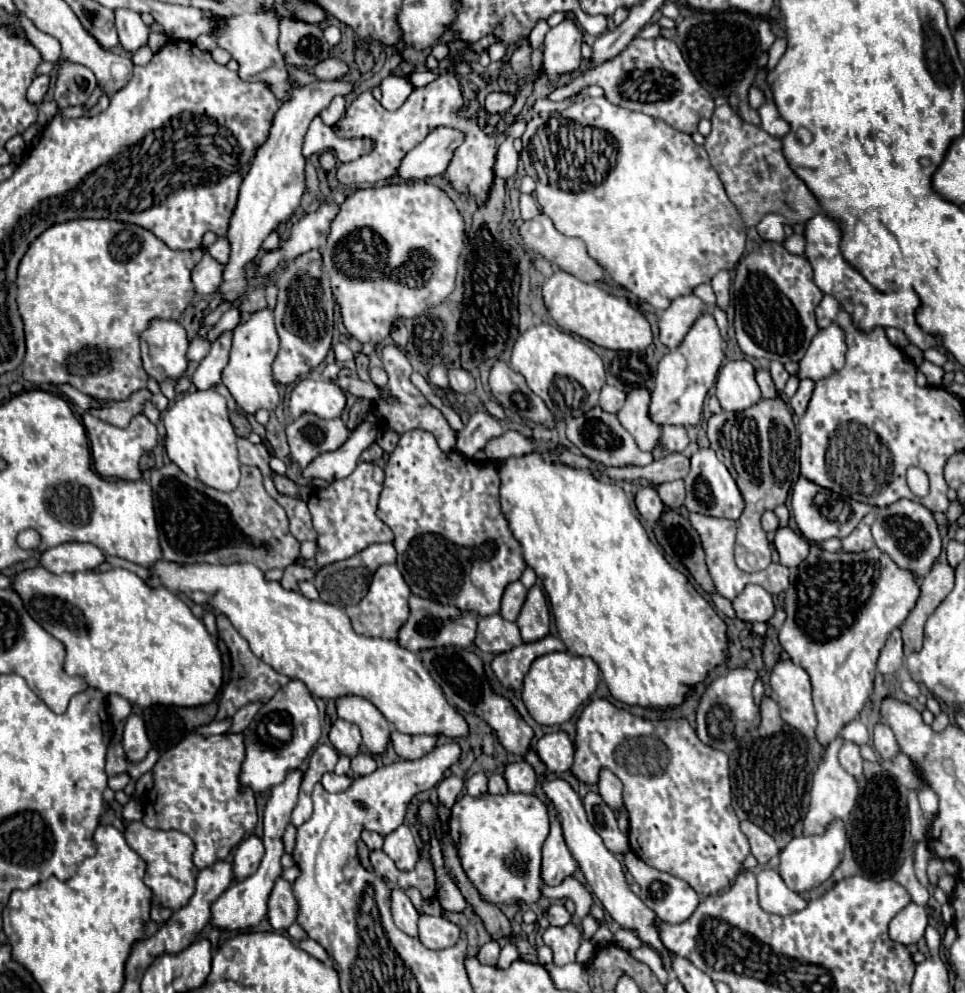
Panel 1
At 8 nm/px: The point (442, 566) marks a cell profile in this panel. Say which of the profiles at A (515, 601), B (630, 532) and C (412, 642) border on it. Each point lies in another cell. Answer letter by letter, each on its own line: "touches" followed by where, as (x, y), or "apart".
A: touches (503, 593)
B: touches (506, 518)
C: touches (446, 604)

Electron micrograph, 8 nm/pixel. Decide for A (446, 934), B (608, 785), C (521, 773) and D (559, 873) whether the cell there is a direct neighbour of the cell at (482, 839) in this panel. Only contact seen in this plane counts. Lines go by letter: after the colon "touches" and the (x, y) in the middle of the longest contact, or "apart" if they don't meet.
A: apart
B: apart
C: touches (520, 792)
D: touches (541, 852)

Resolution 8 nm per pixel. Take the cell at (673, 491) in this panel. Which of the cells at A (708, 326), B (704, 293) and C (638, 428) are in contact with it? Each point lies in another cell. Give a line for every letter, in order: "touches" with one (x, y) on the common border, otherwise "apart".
A: apart
B: apart
C: apart

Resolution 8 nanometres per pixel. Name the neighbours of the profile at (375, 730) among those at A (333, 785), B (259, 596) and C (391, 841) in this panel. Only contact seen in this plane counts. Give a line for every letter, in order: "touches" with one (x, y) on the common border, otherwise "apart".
A: apart
B: touches (368, 701)
C: apart

